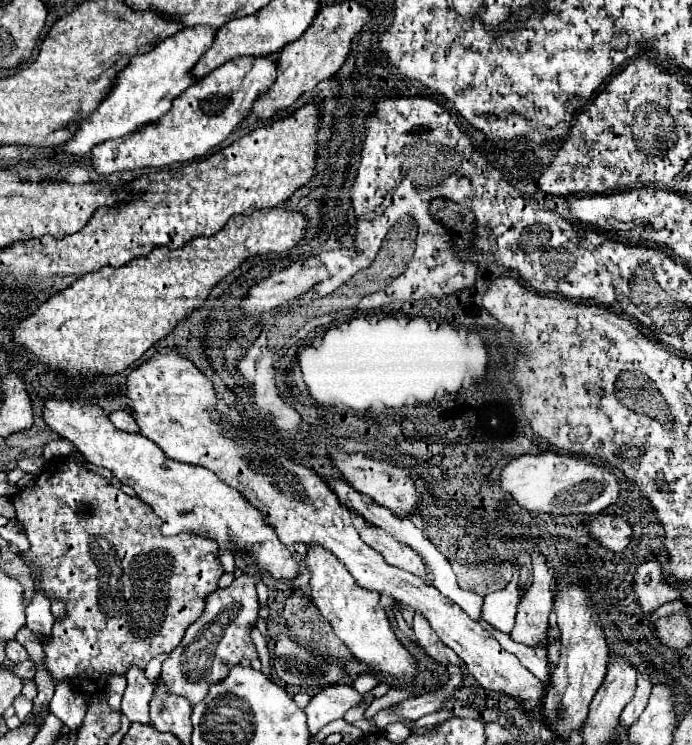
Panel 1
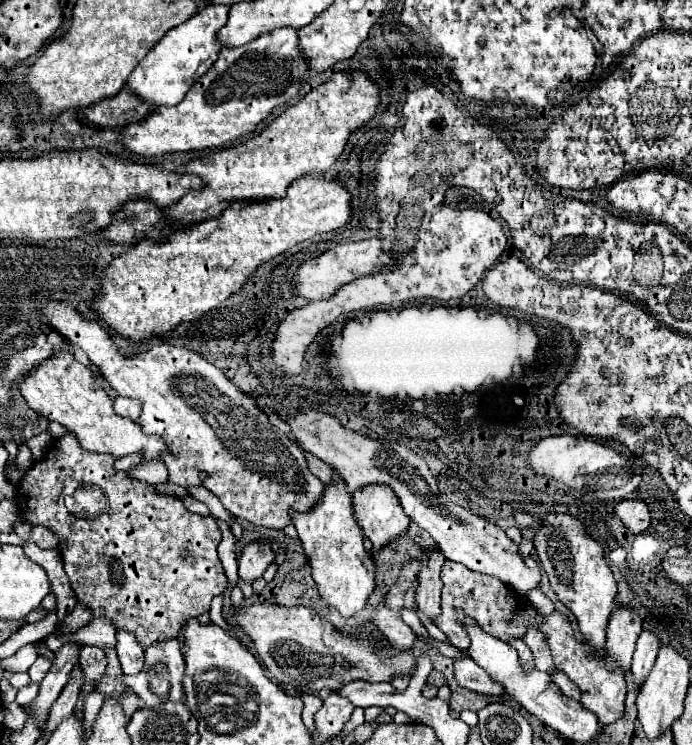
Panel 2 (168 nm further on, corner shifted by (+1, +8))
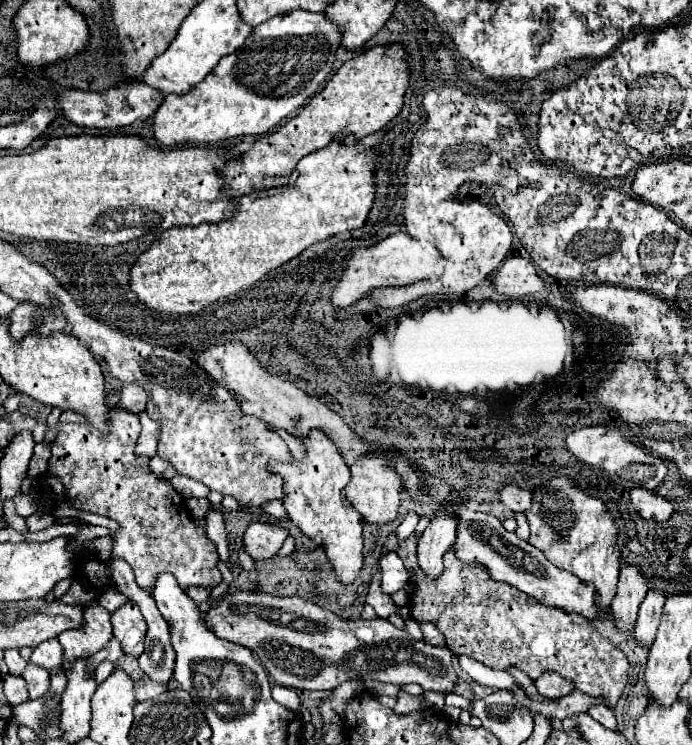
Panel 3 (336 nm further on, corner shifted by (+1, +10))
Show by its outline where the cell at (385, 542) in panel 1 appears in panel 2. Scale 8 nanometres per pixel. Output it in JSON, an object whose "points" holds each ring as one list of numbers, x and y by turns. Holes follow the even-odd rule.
{"points":[[373,485,353,491,353,513,363,535,373,543,373,549,383,547,393,537,409,527,409,517,401,511,397,495,389,487]]}

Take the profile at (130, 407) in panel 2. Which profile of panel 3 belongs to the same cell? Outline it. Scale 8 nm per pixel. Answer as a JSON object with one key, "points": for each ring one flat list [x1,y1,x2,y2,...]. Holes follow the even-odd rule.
{"points":[[127,385,121,391,119,405,129,413,141,413,147,403,147,393,139,385]]}

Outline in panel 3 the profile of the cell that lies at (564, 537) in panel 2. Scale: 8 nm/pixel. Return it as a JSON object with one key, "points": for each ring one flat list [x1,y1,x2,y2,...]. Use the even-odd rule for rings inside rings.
{"points":[[555,477,549,485,533,493,533,507,525,515,531,527,531,545,541,549,555,567,595,585,595,605,607,609,615,597,621,563,617,549,617,527,603,501,575,489,567,477]]}

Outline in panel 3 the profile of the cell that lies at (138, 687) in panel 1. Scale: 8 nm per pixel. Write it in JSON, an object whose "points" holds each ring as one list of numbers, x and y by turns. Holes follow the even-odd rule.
{"points":[[127,601,111,615,113,637,121,643,125,655,139,657,143,653,143,637,147,631,145,619,133,601]]}

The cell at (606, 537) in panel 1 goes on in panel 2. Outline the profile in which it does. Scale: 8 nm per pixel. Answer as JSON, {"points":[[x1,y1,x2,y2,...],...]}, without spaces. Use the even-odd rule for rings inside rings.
{"points":[[625,499,615,509,617,517,627,525,631,533,643,533,651,525,651,513,645,501,641,499]]}

